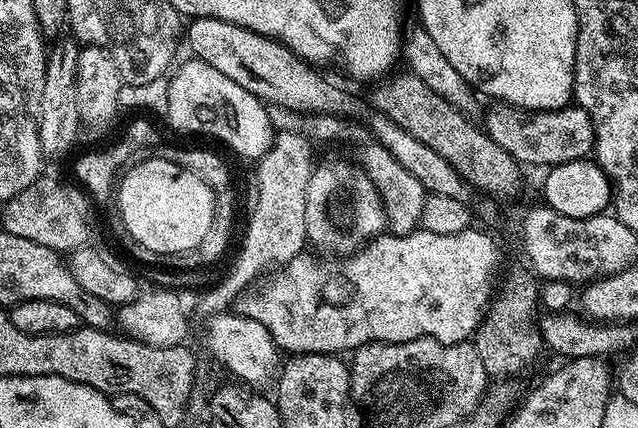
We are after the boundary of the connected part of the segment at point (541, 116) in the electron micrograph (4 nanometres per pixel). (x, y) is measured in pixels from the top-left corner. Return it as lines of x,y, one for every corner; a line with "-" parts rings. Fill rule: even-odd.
495,102
492,105
487,112
485,131
494,144
501,146
501,150
505,150
514,160
518,160
520,165
554,166
582,160
592,155
595,131
593,122
584,108
568,106
546,110
524,110
502,102

